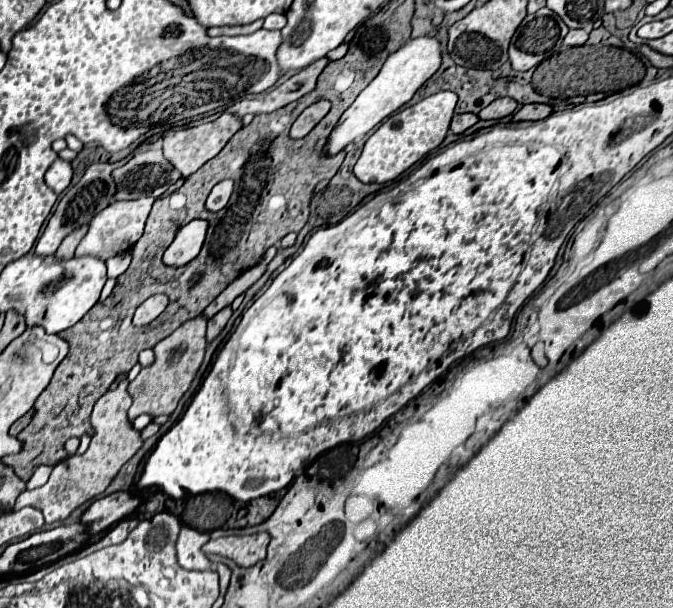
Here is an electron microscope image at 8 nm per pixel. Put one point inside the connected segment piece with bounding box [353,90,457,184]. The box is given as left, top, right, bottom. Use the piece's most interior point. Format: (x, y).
(405, 137)

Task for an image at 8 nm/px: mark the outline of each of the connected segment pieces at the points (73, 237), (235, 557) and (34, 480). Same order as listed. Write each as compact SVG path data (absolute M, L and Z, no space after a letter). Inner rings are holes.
M87 226L79 228L79 230L73 230L73 232L71 232L63 242L61 242L61 246L57 248L55 256L61 258L61 260L69 260L69 258L73 258L75 248L77 248L77 244L81 242L81 238L85 236L85 232L87 232Z
M265 532L253 536L225 536L225 538L209 540L203 546L203 552L231 558L237 566L247 568L265 558L267 544L269 544L269 534Z
M39 466L37 470L35 470L35 474L31 476L31 480L27 482L27 490L33 490L33 488L39 488L39 486L43 486L47 480L49 480L49 474L51 474L51 466Z

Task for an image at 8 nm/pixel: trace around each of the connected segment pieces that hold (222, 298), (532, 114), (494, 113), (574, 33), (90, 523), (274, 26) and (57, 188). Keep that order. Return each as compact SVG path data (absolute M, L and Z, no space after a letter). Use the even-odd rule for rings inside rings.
M257 264L257 266L253 266L253 268L249 268L247 272L243 272L237 280L233 280L207 308L205 308L205 314L207 314L207 318L211 318L213 314L217 314L223 306L227 306L227 304L231 304L239 294L243 294L251 284L255 284L259 278L261 278L261 274L265 272L265 264Z
M525 104L521 106L515 114L513 120L543 120L553 112L553 108L549 104Z
M509 96L497 98L497 100L493 100L487 108L483 108L483 110L479 112L479 118L493 118L493 120L499 120L499 118L509 116L515 108L517 108L517 102L515 102L513 98L509 98Z
M579 28L579 30L569 30L569 34L565 36L565 46L567 48L571 48L571 46L581 46L581 44L585 44L587 42L587 36L589 36L589 32L587 30L583 30L583 28Z
M115 492L91 502L91 506L81 514L79 522L87 526L87 534L99 534L123 518L127 518L137 506L141 498L131 492Z
M269 14L269 16L265 18L263 28L267 28L267 30L281 30L281 28L285 26L285 22L287 22L285 14Z
M61 158L57 162L53 162L53 166L45 174L45 182L55 194L61 194L71 184L71 178L73 178L73 168L69 162L65 162Z

